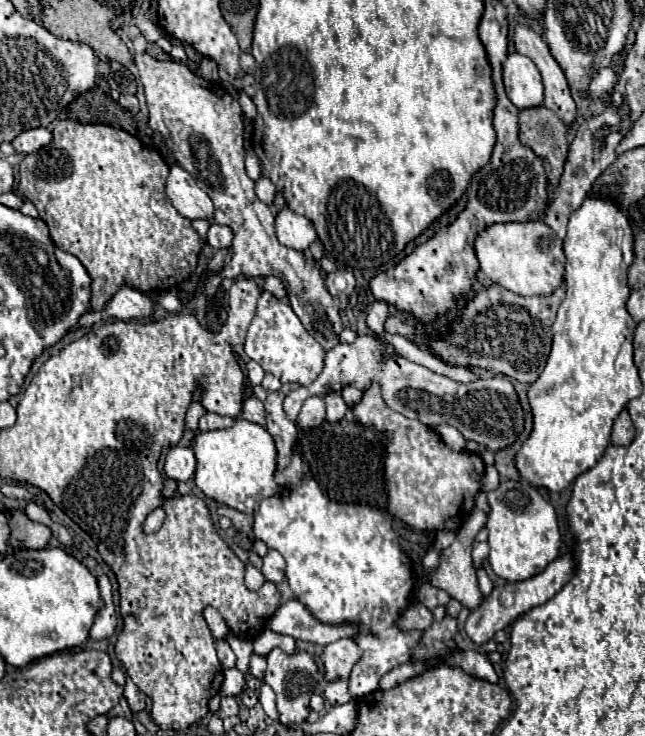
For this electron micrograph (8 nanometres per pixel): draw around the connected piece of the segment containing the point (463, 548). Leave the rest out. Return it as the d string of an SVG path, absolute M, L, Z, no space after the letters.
M474 510L470 514L470 518L464 522L464 526L460 528L454 542L448 548L438 552L440 562L438 562L438 568L434 572L434 578L430 578L432 586L446 590L452 598L460 600L462 606L466 606L468 610L476 608L482 602L482 594L478 590L478 578L476 578L476 572L474 572L474 562L472 562L472 542L474 542L474 536L480 532L480 528L484 524L486 524L486 514L482 510Z

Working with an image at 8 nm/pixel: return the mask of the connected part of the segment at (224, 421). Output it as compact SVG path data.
M204 414L200 418L200 426L198 430L200 432L208 432L208 430L218 430L218 428L230 428L234 424L232 418L224 418L224 416L218 416L218 414Z

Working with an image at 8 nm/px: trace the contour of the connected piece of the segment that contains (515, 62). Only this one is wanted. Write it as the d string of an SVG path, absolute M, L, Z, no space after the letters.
M518 52L508 54L504 62L506 94L518 110L542 106L542 76L534 62Z

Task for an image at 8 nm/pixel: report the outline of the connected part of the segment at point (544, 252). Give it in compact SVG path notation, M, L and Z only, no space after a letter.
M544 222L492 224L476 238L480 270L496 284L520 296L546 296L564 282L566 256L562 240Z

